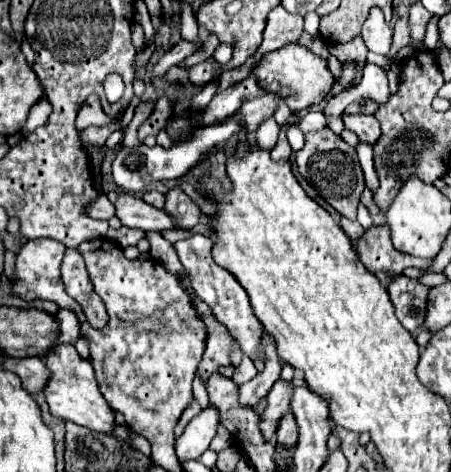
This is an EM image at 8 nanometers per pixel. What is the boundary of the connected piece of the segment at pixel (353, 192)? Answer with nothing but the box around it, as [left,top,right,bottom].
[295,129,365,219]

